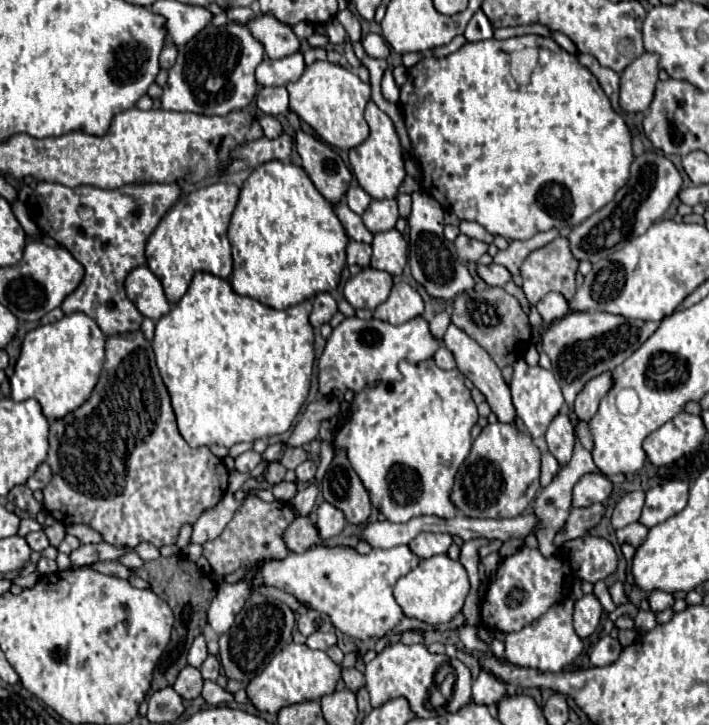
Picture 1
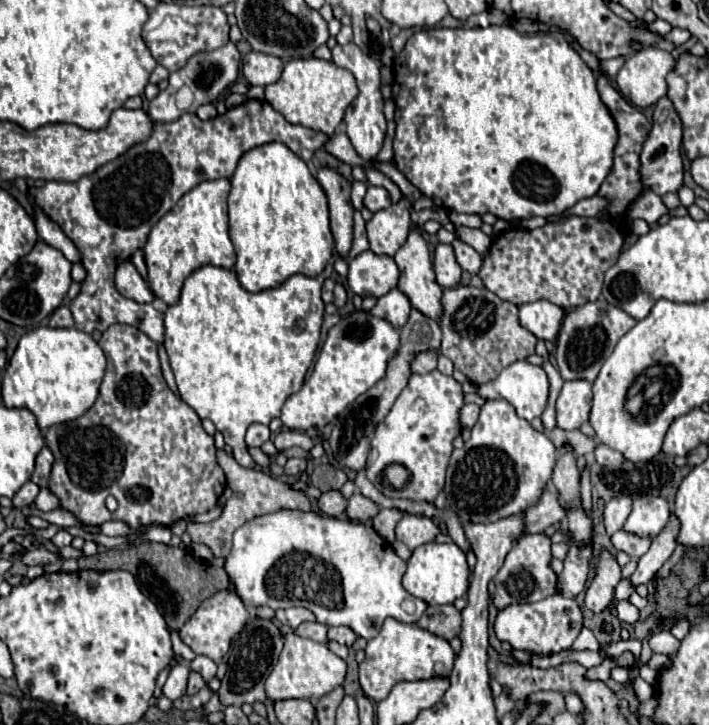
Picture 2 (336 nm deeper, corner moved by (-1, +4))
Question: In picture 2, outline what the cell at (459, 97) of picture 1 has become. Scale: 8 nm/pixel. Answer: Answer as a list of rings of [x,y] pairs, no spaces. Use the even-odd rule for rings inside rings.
[[[512,26],[488,28],[428,28],[410,36],[404,50],[394,58],[394,104],[396,104],[396,136],[394,136],[394,166],[420,190],[432,198],[438,208],[466,214],[494,214],[502,220],[522,220],[532,216],[552,216],[574,206],[582,198],[598,192],[600,184],[610,172],[618,130],[614,118],[602,104],[596,90],[594,72],[582,62],[580,54],[558,32],[520,34]]]

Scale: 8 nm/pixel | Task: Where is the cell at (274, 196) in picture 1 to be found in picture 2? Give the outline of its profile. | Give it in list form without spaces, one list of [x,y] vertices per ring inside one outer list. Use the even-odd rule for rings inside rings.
[[[270,142],[252,148],[240,158],[236,172],[230,178],[230,186],[228,231],[238,256],[234,270],[244,290],[260,292],[280,286],[292,274],[318,276],[324,270],[334,250],[334,238],[328,226],[328,200],[322,186],[310,174],[306,162],[300,156],[296,156],[282,142]]]

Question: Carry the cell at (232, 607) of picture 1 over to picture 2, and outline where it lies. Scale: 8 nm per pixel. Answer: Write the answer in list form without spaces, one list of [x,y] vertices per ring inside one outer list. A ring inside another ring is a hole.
[[[284,508],[252,518],[234,532],[232,550],[226,556],[224,568],[236,584],[236,594],[246,602],[248,608],[266,604],[274,610],[302,606],[308,608],[318,622],[326,626],[350,626],[358,636],[366,640],[374,638],[380,632],[388,616],[412,624],[418,622],[428,608],[426,602],[414,598],[404,590],[402,576],[406,572],[406,562],[398,558],[398,554],[384,538],[366,528],[362,522],[332,518],[312,510],[300,512]],[[406,600],[412,602],[412,608],[404,608]]]

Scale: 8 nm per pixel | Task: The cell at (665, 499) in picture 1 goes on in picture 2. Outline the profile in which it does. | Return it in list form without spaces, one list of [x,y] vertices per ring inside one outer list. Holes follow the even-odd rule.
[[[638,498],[622,530],[634,536],[654,538],[668,522],[670,508],[664,498]]]

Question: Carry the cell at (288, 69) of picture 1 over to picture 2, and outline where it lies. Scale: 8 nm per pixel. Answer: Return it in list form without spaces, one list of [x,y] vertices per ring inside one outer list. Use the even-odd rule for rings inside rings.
[[[248,52],[242,58],[242,74],[252,86],[268,86],[282,74],[282,60],[262,52]]]

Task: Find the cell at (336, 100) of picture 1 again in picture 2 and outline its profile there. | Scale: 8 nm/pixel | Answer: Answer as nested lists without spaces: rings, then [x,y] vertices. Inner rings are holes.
[[[300,58],[286,62],[282,76],[264,88],[266,102],[278,110],[290,124],[300,124],[312,130],[320,130],[326,134],[334,134],[334,130],[344,120],[344,112],[348,104],[358,96],[358,86],[354,76],[338,68],[334,62],[318,60],[318,58]]]

